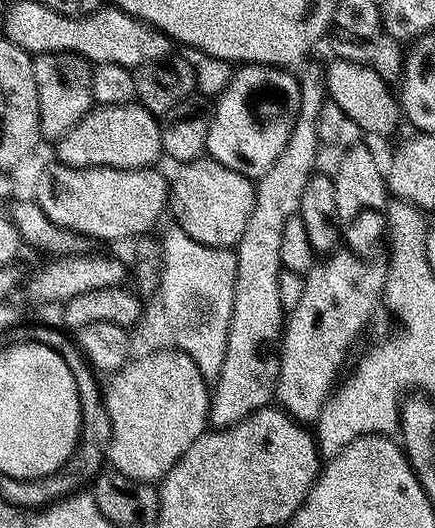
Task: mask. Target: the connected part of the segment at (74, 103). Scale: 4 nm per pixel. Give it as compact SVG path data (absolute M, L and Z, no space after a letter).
M39 53L34 57L40 131L47 142L58 142L90 112L94 105L91 68L91 62L84 57L77 57L75 53Z

